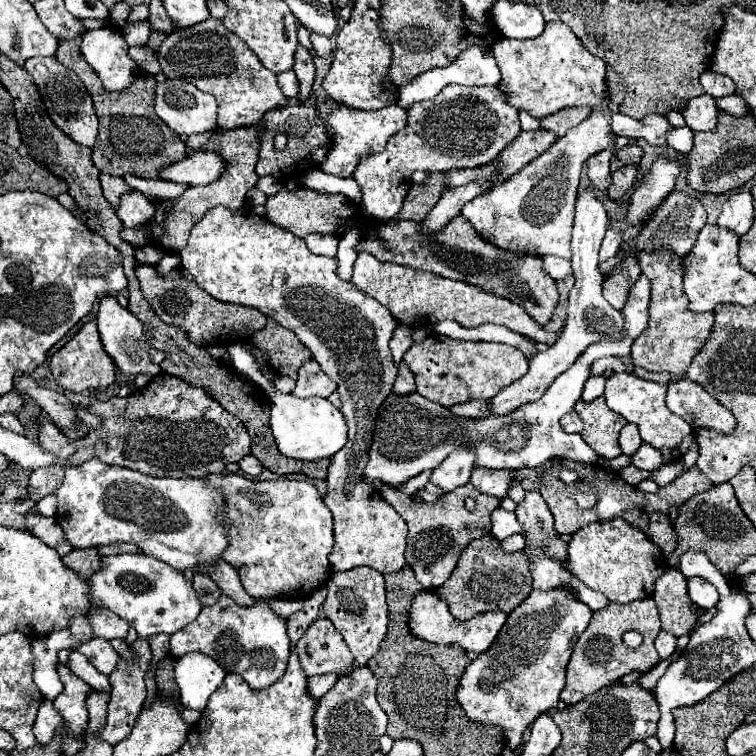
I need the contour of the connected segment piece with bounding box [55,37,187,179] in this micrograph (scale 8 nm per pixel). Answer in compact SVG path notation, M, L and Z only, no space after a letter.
M81 37L75 39L59 39L59 47L57 47L57 61L63 63L65 67L73 69L79 79L85 83L93 105L95 105L95 113L99 117L99 135L97 135L97 143L93 147L93 163L101 173L107 175L137 175L137 177L145 177L145 179L157 179L157 169L177 163L187 155L187 147L185 143L179 139L177 133L173 133L157 115L153 109L153 97L155 97L155 77L137 69L137 75L133 79L133 83L123 89L123 91L107 91L101 83L101 79L97 77L97 73L87 65L87 61L83 59L81 51Z

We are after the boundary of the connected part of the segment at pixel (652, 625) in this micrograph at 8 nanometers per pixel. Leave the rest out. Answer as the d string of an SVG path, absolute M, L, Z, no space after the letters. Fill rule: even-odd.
M651 597L639 599L627 605L609 603L605 609L599 609L593 613L589 627L581 633L577 643L573 645L573 653L567 665L567 685L561 691L561 701L565 705L575 705L587 695L599 691L601 687L619 681L623 675L631 671L647 673L659 663L659 655L653 647L653 641L657 633L661 631L659 611ZM627 631L639 631L643 635L643 643L637 649L629 649L623 643L623 633Z

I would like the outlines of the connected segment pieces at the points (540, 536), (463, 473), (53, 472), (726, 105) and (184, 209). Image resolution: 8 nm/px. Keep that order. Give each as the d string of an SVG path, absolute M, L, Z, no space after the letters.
M527 491L525 499L517 503L517 519L525 525L525 537L529 545L549 545L549 553L557 557L557 563L565 565L567 543L559 539L553 529L553 515L545 505L539 491Z
M469 447L455 449L453 453L449 453L449 457L437 469L433 469L431 481L437 487L441 487L445 493L453 491L455 487L469 483L475 459L477 459L477 455L473 453L473 449L469 449Z
M53 465L49 469L35 469L29 477L29 495L33 501L41 501L45 495L53 495L61 485L61 477L65 469L61 465Z
M727 95L727 97L719 97L715 99L715 105L727 113L733 115L741 115L741 113L749 113L749 109L745 109L745 101L741 101L741 97L735 95Z
M261 123L253 127L237 127L237 129L227 129L221 133L221 147L223 149L223 161L225 161L225 171L221 177L205 187L189 187L185 189L177 199L173 201L153 201L155 205L155 215L147 221L149 227L149 237L151 243L161 247L163 251L175 251L179 253L187 245L187 237L191 227L201 219L201 215L207 213L207 209L223 205L229 209L241 209L245 205L247 191L255 187L257 183L257 173L255 173L255 163L259 157L259 131Z

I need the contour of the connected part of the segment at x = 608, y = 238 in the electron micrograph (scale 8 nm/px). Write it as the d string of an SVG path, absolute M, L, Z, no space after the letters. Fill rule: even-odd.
M609 227L607 233L605 233L605 239L603 239L603 245L601 245L599 259L605 261L607 257L613 257L621 249L621 243L623 243L623 233Z

